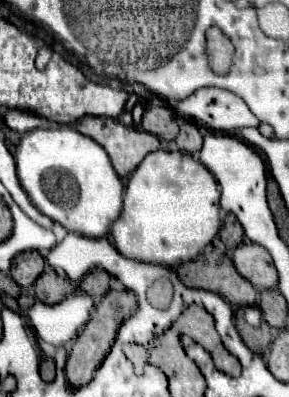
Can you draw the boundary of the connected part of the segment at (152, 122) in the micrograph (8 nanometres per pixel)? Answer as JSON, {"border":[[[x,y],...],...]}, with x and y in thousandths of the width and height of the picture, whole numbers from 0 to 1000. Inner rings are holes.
{"border":[[[526,270],[491,290],[491,325],[533,335],[547,350],[595,355],[616,340],[616,305],[595,275]]]}

